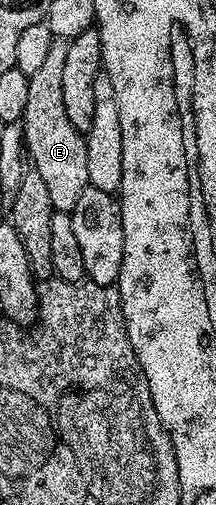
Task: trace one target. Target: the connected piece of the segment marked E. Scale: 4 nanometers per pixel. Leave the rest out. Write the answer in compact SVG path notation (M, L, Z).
M55 39L52 47L48 47L44 64L29 77L28 103L24 106L20 124L22 134L26 136L26 153L32 168L40 171L40 179L44 179L48 187L55 213L70 214L90 180L86 138L76 131L76 127L72 127L72 123L68 123L68 114L64 111L60 79L64 76L64 59L67 55L68 44L65 40Z

